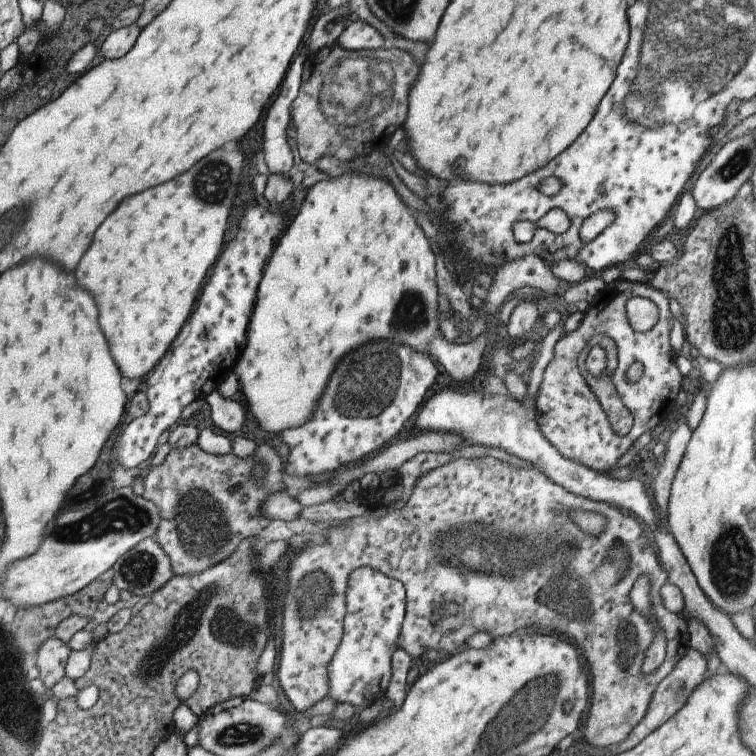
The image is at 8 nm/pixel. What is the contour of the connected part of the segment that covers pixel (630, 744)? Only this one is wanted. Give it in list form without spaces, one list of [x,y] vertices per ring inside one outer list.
[[[689,647],[684,656],[676,664],[676,668],[664,679],[660,684],[657,684],[656,690],[653,692],[648,710],[644,715],[644,718],[636,725],[636,728],[630,732],[630,736],[626,740],[622,741],[622,744],[618,746],[616,752],[624,752],[624,750],[630,750],[634,748],[639,742],[642,742],[651,732],[658,730],[662,724],[666,724],[667,720],[670,720],[674,714],[678,714],[682,710],[682,706],[688,702],[690,694],[698,688],[701,682],[707,674],[707,660],[705,656],[702,656],[698,650]]]

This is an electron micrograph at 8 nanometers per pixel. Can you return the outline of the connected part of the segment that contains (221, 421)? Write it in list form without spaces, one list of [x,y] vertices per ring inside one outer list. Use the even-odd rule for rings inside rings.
[[[218,389],[206,397],[212,422],[226,434],[238,434],[246,422],[248,412],[236,400],[222,398]]]

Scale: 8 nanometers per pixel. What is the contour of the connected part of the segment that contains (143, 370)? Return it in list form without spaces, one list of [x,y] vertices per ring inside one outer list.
[[[216,150],[186,174],[156,188],[128,196],[98,228],[96,238],[86,256],[82,256],[78,268],[74,270],[74,276],[80,286],[96,296],[96,302],[100,306],[100,328],[106,334],[112,356],[118,362],[122,376],[142,378],[152,368],[157,368],[170,344],[190,318],[202,290],[200,282],[206,270],[212,270],[222,252],[242,166],[244,156],[238,150]]]

